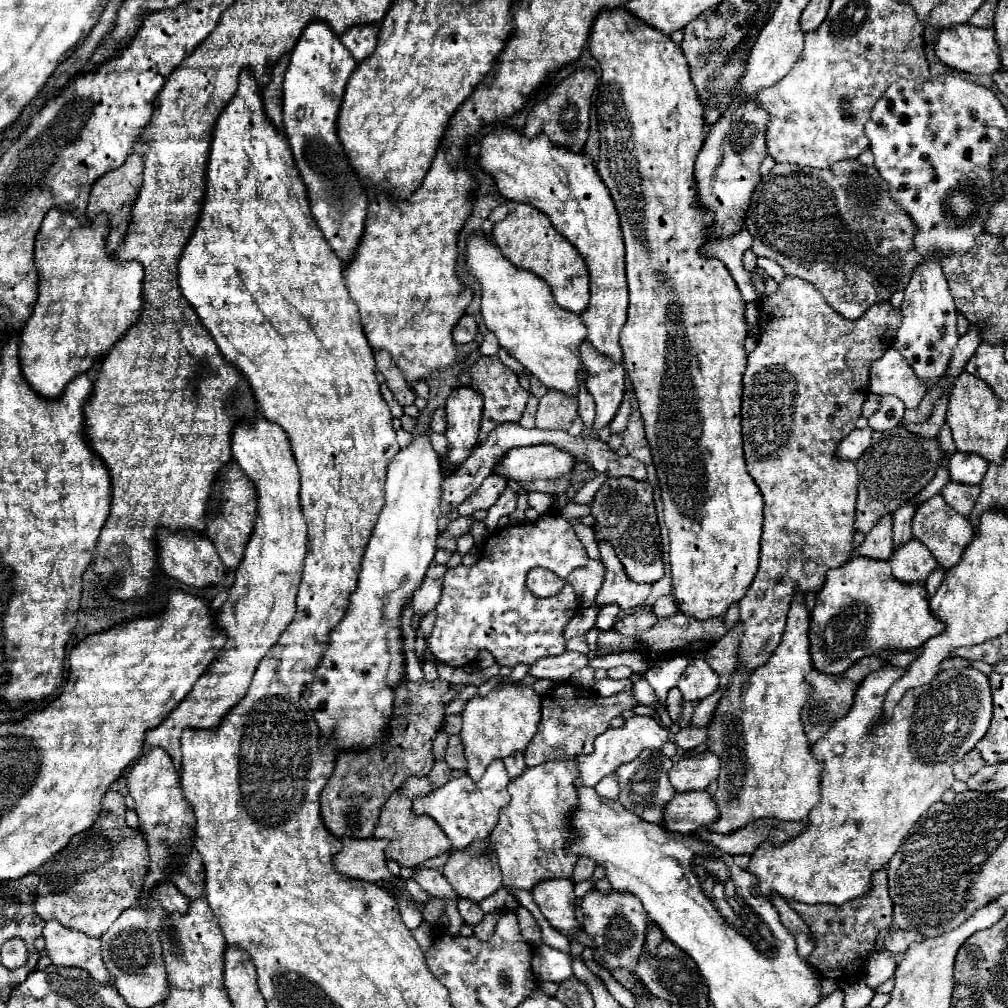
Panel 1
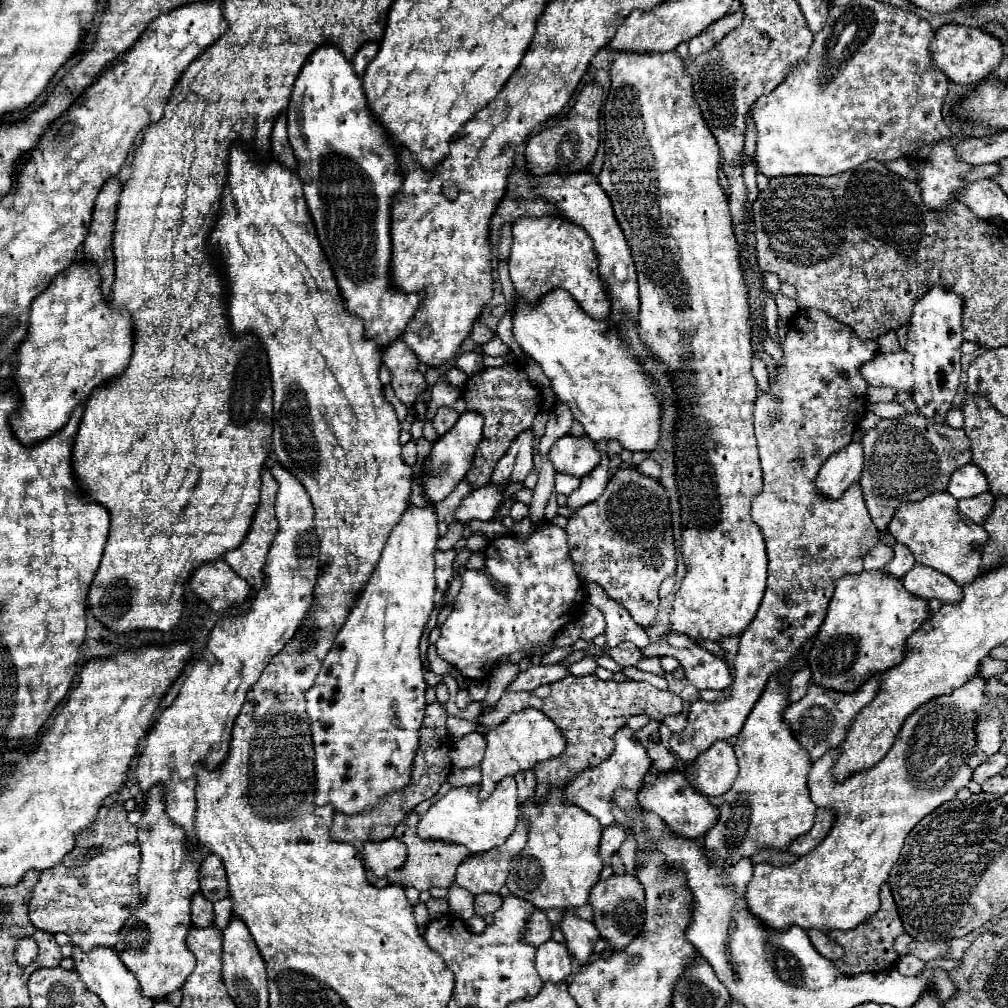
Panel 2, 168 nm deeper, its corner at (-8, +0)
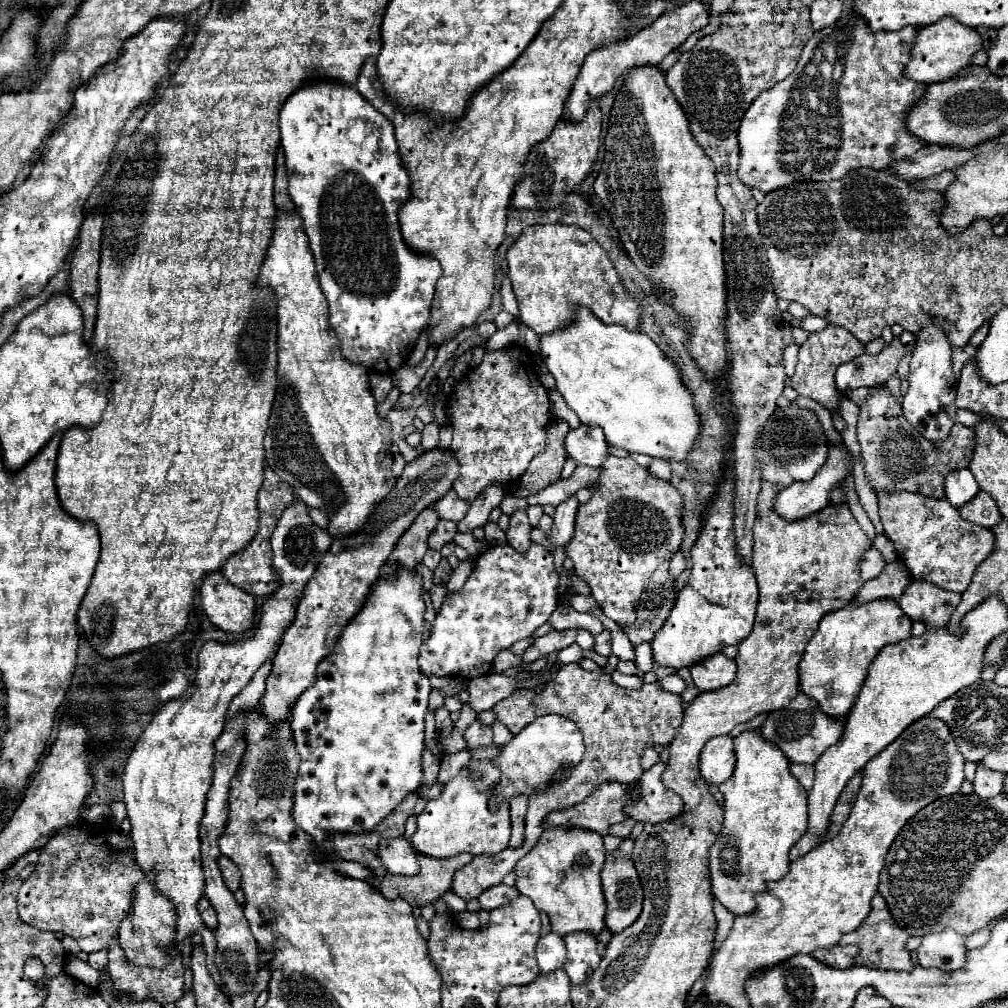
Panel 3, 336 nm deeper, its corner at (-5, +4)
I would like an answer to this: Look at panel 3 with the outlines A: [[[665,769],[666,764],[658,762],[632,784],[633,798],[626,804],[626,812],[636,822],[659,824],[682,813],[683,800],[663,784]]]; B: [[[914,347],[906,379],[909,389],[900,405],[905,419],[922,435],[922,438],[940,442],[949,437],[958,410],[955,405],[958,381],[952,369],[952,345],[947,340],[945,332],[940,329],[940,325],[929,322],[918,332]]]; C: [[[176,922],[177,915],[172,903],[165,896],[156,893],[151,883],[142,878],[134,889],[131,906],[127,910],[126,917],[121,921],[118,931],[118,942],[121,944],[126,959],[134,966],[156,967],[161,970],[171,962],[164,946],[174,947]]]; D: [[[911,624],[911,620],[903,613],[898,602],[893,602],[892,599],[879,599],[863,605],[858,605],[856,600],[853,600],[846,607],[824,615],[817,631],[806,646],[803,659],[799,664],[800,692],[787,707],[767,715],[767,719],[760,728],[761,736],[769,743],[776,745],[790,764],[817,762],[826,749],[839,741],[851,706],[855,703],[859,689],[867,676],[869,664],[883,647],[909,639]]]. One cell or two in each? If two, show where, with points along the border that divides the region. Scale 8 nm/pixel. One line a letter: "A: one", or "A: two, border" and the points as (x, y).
A: one
B: one
C: one
D: two, border (800, 692), (802, 691), (809, 696), (830, 717), (845, 720)

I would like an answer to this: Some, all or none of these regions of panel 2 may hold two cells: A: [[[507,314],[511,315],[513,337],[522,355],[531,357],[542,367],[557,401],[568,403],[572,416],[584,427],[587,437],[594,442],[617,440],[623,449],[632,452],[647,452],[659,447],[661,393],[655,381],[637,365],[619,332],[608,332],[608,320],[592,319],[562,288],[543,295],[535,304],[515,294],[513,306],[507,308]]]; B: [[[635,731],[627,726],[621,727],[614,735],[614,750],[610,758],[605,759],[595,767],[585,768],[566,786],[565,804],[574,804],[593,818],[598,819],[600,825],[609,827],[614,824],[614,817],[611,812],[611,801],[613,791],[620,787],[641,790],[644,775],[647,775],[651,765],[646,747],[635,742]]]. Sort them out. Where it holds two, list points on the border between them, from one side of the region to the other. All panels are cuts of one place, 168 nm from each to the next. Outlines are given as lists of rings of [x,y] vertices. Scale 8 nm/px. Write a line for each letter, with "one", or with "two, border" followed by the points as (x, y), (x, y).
A: one
B: one

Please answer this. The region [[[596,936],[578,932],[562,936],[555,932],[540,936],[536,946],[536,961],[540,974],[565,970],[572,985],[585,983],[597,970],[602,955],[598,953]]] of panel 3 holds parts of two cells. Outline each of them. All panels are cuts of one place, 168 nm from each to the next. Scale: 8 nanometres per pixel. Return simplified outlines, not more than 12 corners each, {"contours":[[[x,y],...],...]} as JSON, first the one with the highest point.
{"contours":[[[562,935],[540,936],[536,961],[540,974],[562,969],[567,950]],[[563,936],[563,970],[572,985],[585,983],[602,955],[596,936]]]}

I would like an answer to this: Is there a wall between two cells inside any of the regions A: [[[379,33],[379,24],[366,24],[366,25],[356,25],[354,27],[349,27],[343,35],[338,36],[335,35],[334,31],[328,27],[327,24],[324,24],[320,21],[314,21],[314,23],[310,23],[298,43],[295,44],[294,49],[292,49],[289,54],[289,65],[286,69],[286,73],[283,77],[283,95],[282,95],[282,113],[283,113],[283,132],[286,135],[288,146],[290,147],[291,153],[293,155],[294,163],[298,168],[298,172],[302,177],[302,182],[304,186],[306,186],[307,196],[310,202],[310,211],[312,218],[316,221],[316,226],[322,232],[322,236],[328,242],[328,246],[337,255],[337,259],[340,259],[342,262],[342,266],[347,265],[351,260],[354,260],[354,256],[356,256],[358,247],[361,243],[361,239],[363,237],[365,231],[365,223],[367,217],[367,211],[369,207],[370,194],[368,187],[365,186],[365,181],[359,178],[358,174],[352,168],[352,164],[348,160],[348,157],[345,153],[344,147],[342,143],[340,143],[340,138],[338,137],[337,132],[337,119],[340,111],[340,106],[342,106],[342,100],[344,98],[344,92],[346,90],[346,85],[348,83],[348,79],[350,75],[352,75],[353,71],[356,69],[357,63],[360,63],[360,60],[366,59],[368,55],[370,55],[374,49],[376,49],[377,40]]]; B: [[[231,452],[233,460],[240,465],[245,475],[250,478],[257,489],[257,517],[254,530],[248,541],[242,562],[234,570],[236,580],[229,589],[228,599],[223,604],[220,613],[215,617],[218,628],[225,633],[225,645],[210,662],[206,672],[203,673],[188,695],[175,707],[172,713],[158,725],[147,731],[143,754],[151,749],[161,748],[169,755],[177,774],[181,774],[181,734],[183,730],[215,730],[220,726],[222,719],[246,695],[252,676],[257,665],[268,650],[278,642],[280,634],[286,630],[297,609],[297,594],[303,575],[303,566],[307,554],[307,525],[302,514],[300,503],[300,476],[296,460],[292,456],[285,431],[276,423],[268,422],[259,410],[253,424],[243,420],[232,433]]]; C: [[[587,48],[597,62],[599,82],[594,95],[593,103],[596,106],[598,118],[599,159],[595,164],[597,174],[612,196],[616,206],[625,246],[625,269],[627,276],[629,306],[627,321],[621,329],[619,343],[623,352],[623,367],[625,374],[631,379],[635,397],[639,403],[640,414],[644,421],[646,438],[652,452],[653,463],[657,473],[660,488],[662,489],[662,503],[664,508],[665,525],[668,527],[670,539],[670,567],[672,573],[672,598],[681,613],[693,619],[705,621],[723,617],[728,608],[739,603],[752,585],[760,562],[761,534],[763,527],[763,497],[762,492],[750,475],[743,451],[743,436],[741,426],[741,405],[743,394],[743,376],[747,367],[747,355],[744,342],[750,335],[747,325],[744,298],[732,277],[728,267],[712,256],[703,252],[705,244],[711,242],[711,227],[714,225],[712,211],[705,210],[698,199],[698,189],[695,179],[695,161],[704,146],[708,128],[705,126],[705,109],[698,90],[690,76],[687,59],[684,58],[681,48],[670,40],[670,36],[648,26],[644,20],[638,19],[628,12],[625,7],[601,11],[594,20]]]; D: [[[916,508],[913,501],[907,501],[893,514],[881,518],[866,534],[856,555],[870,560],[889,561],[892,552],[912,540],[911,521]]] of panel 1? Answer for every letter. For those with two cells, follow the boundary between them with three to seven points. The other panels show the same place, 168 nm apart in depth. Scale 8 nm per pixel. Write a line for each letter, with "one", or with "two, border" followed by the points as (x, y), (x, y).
A: two, border (339, 36), (339, 41), (350, 53), (356, 64)
B: one
C: one
D: two, border (893, 514), (891, 518), (891, 539), (895, 549)

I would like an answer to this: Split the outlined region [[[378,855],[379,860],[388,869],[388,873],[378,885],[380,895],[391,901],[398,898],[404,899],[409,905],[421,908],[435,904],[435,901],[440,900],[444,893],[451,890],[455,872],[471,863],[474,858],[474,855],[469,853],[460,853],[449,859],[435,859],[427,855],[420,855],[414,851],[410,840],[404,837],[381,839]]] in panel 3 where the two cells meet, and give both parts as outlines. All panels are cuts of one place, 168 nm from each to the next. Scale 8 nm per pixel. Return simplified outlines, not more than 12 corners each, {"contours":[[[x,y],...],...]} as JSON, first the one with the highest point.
{"contours":[[[381,839],[379,860],[393,875],[418,875],[410,840]],[[469,853],[435,859],[418,854],[418,875],[388,872],[378,885],[391,901],[421,908],[452,889]]]}

